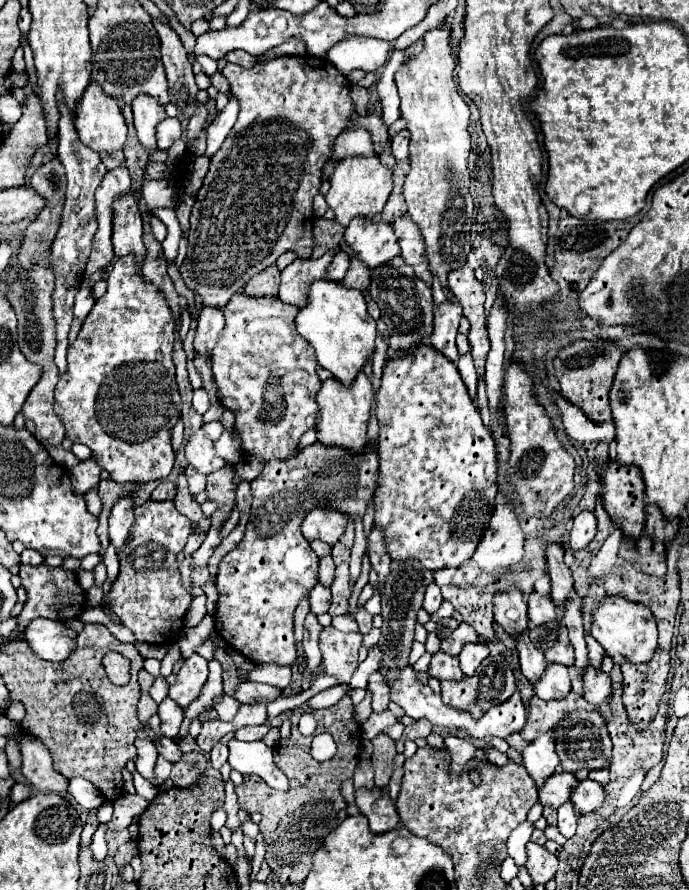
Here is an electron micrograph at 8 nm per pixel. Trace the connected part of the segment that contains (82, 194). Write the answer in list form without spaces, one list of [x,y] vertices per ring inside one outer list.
[[[60,104],[60,112],[62,112],[62,118],[58,122],[58,160],[62,162],[62,166],[66,170],[68,188],[66,188],[62,222],[60,222],[58,234],[50,248],[50,264],[52,264],[52,272],[56,276],[56,290],[52,292],[52,314],[56,320],[56,358],[54,358],[54,362],[60,370],[60,376],[64,376],[68,330],[72,324],[72,304],[74,304],[74,296],[82,284],[84,266],[90,256],[92,238],[98,228],[96,218],[94,218],[94,192],[96,192],[98,184],[102,182],[106,168],[104,168],[102,160],[78,140],[78,132],[72,124],[72,116],[70,116],[68,108],[64,108],[64,104]]]

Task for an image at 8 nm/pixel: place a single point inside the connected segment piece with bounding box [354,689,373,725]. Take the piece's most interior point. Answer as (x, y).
(362, 711)

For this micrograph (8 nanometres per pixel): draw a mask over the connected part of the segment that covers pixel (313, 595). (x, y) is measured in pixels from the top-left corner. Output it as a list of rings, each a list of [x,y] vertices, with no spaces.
[[[316,584],[310,592],[310,612],[312,614],[324,614],[328,612],[328,606],[330,606],[330,588],[322,586],[322,584]]]

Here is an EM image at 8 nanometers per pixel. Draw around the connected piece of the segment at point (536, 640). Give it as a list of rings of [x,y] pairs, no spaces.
[[[562,620],[536,626],[528,632],[528,636],[532,644],[536,644],[544,652],[544,658],[550,664],[564,664],[564,666],[574,664],[574,648],[568,640],[568,630],[562,624]]]

